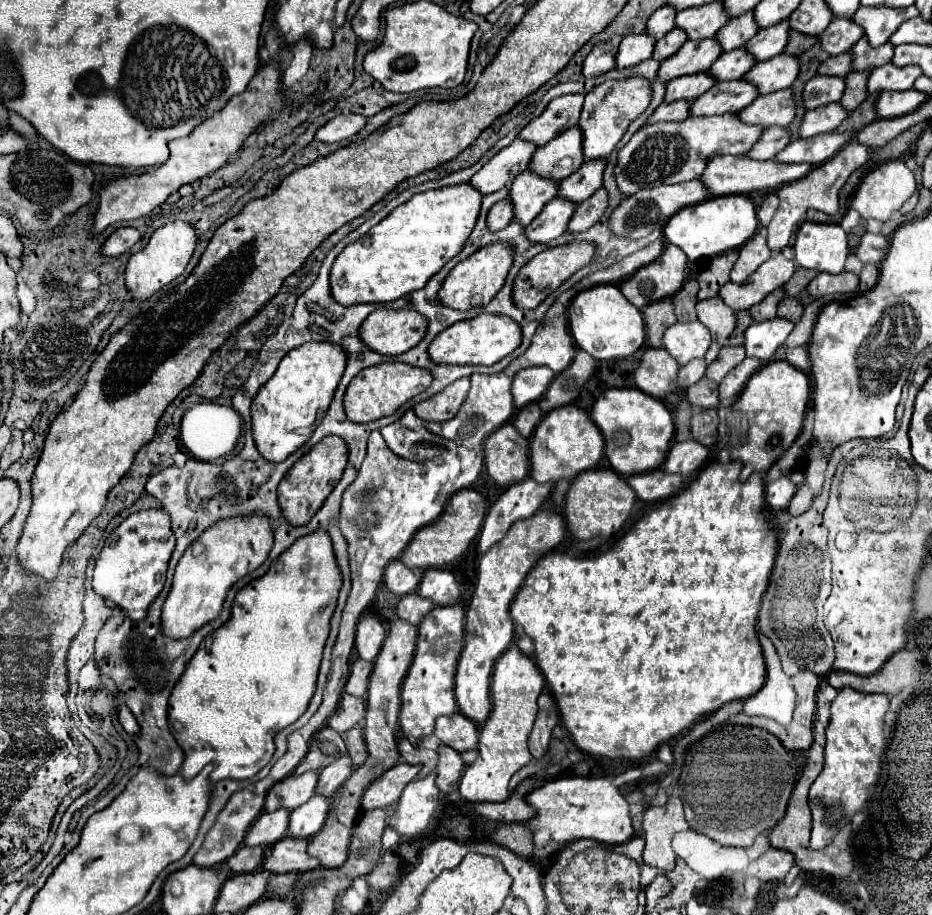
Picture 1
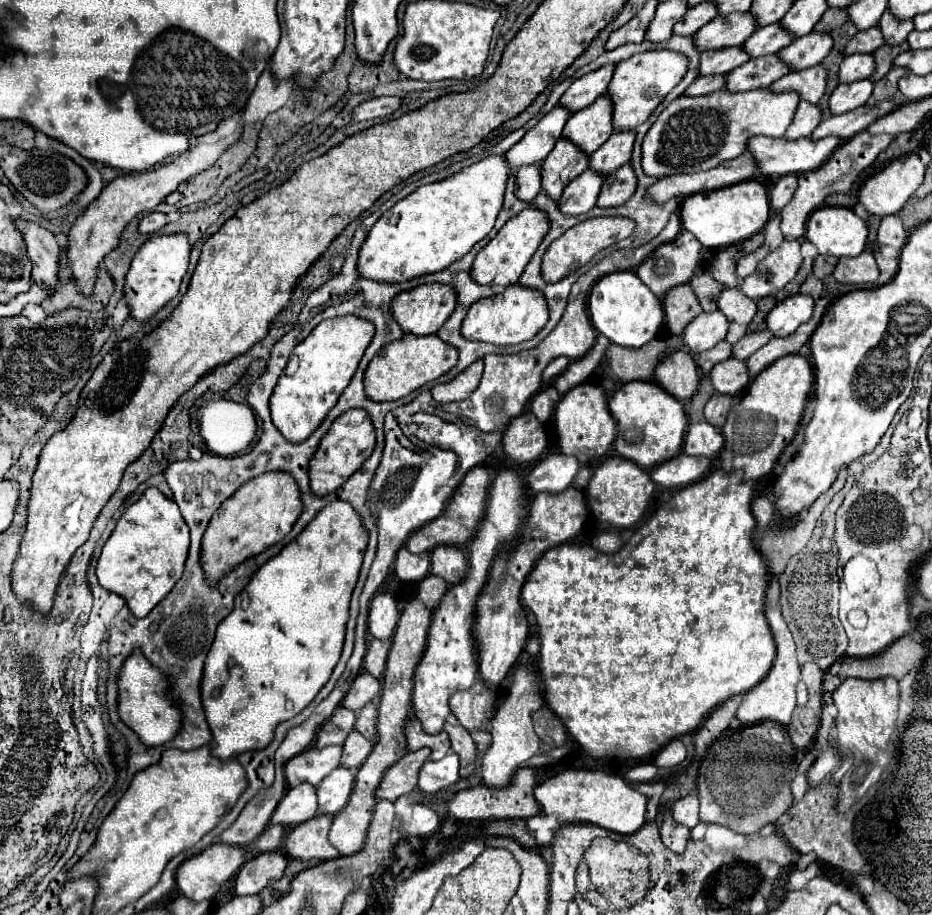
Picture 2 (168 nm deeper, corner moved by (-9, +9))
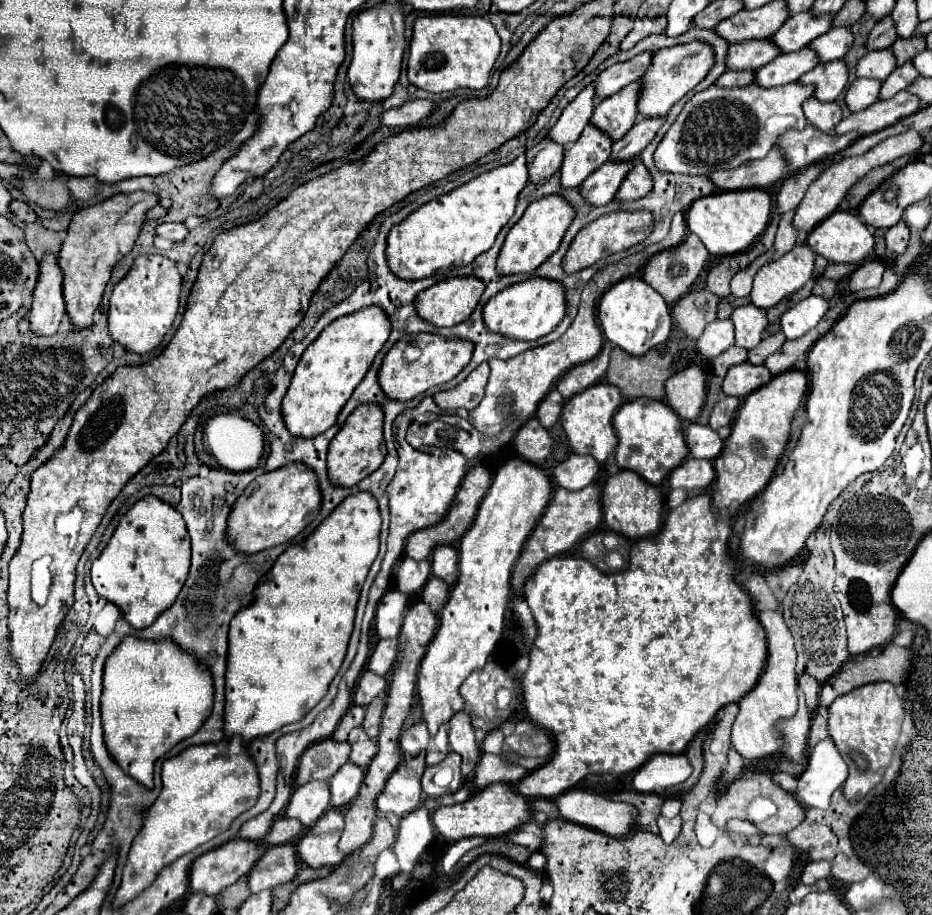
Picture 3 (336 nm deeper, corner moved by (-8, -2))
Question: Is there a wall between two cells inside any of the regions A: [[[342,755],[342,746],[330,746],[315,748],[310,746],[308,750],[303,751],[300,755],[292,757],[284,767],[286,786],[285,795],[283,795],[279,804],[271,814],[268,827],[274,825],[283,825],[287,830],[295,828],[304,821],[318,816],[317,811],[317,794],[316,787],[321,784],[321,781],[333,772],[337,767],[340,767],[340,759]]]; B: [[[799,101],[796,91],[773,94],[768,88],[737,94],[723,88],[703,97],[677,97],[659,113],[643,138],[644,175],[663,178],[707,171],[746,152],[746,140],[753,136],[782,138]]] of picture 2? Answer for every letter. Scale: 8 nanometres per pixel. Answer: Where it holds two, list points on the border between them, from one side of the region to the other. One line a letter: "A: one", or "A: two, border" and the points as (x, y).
A: two, border (288, 788), (292, 788), (302, 782), (306, 782), (315, 788)
B: one

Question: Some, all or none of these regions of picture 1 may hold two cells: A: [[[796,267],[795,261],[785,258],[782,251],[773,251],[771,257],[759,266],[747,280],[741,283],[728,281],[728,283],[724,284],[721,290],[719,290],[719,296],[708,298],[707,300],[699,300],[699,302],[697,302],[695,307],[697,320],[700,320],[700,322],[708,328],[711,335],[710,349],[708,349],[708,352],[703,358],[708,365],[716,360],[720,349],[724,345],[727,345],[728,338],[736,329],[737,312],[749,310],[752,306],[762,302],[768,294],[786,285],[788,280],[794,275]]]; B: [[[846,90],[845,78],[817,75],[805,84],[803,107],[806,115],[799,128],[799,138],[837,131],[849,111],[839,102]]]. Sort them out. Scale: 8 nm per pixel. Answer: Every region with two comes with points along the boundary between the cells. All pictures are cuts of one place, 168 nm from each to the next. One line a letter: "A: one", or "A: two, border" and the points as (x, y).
A: two, border (719, 294), (719, 297), (736, 312)
B: two, border (838, 101), (826, 103), (806, 111)

